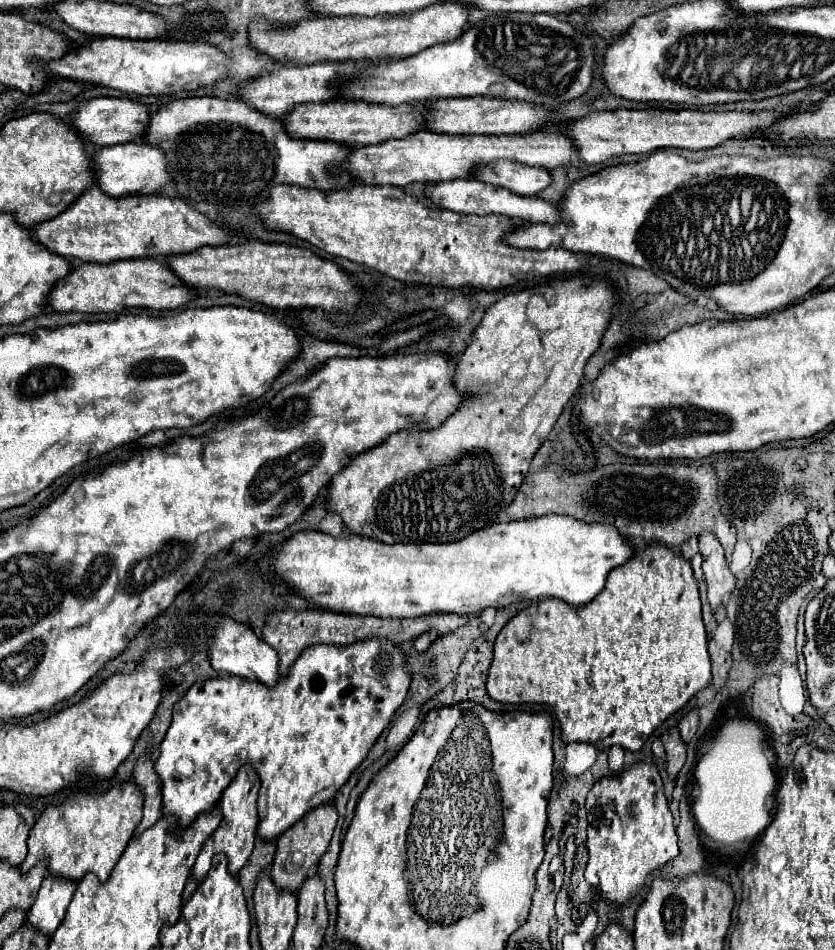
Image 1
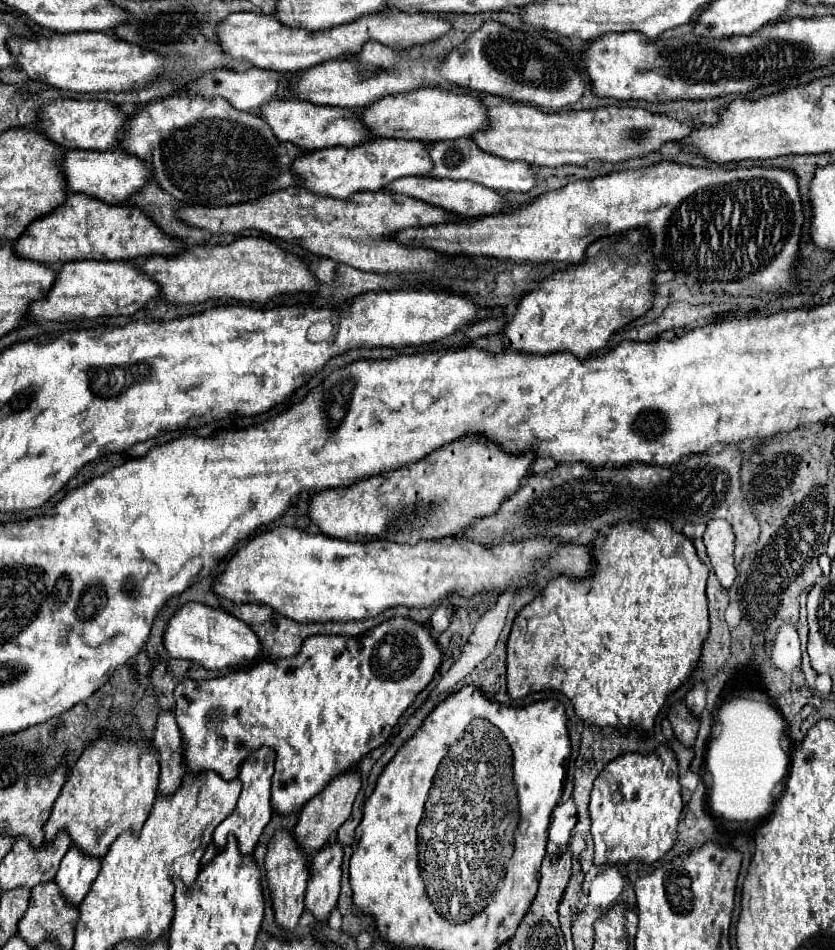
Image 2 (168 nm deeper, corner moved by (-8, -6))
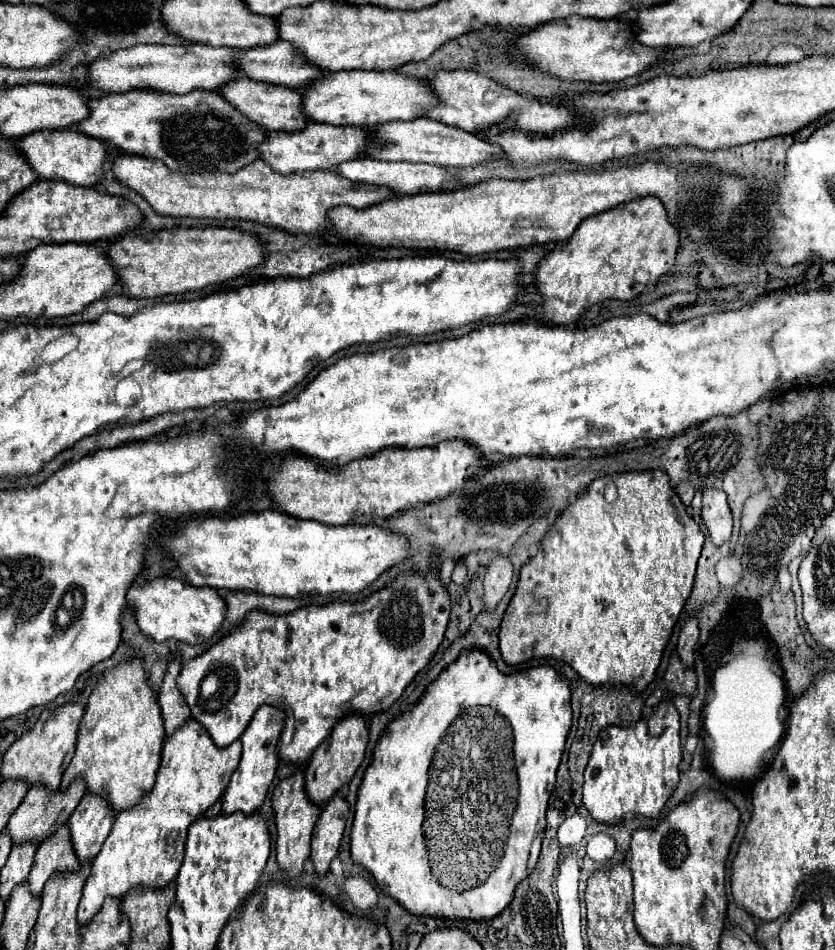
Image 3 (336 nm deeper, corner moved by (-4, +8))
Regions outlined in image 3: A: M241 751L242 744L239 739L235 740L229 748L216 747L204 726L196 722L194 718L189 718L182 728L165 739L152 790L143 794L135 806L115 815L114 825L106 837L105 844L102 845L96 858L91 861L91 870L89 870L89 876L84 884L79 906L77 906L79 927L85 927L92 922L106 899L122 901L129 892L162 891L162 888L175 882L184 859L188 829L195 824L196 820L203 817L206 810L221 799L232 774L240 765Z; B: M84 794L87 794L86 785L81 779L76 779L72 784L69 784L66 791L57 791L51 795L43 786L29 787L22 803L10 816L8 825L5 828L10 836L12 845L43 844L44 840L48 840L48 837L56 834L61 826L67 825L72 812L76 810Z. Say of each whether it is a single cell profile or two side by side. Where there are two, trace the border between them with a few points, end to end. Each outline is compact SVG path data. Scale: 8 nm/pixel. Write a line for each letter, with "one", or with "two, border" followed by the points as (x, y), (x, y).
A: one
B: one

